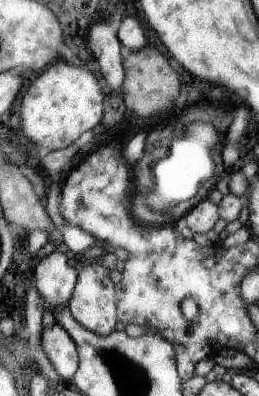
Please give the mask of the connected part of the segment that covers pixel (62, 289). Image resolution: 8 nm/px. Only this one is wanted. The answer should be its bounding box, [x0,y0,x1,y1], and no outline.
[33,248,78,311]

